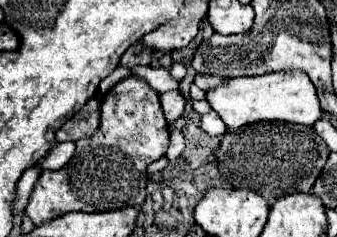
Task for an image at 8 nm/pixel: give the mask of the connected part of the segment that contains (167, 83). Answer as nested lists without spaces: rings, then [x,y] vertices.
[[[137,66],[131,72],[137,74],[137,76],[141,76],[141,78],[145,78],[151,84],[151,88],[155,88],[159,94],[175,90],[181,84],[181,80],[175,80],[171,76],[169,68],[141,68],[141,66]]]

